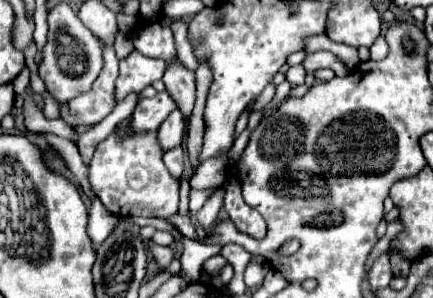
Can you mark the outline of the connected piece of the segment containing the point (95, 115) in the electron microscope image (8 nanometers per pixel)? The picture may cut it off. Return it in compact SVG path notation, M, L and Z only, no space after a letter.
M103 43L103 69L101 75L95 79L93 87L69 103L61 105L61 117L71 123L73 127L77 125L89 125L89 123L99 123L103 121L111 111L113 111L113 85L119 75L119 59L115 55L115 49L107 43Z

